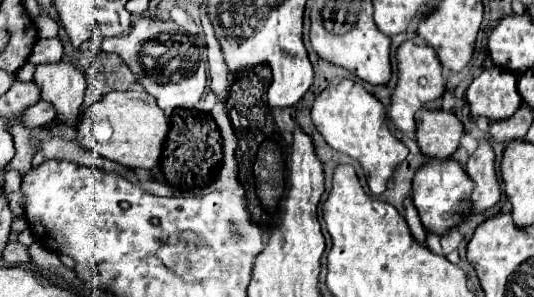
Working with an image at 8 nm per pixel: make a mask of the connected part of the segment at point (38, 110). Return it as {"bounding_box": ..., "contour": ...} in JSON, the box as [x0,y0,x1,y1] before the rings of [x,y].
{"bounding_box":[23,100,55,128],"contour":[[[41,100],[39,104],[33,104],[31,108],[27,108],[27,112],[23,114],[23,122],[29,128],[37,128],[37,126],[49,126],[55,120],[55,108],[51,104],[47,104],[45,100]]]}

